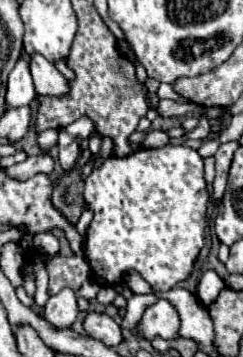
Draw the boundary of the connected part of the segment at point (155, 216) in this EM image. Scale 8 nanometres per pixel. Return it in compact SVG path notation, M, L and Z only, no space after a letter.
M165 145L161 149L139 149L129 157L107 157L85 179L85 207L93 211L93 221L85 235L85 261L91 269L91 281L99 285L119 285L127 271L137 271L153 291L169 291L187 279L193 263L205 245L205 211L209 203L207 183L203 179L201 155L185 145Z

